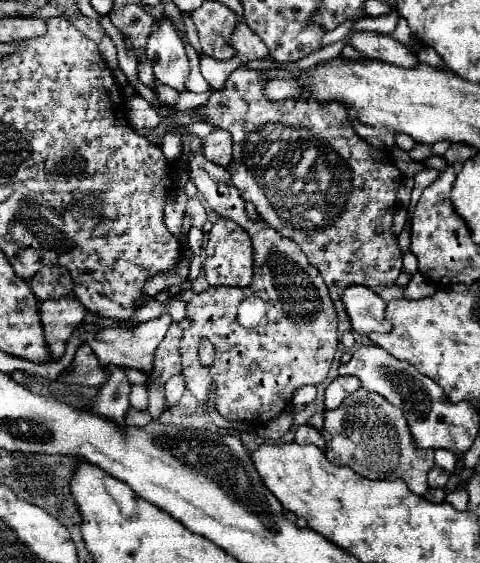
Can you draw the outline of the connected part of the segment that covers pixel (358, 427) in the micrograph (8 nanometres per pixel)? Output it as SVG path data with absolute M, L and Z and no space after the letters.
M365 389L355 391L339 409L325 411L325 427L321 433L327 441L325 455L331 463L347 465L367 479L403 479L415 495L429 491L427 471L435 465L433 449L421 449L413 443L405 415L381 395Z

